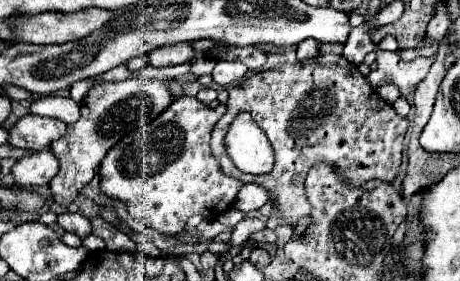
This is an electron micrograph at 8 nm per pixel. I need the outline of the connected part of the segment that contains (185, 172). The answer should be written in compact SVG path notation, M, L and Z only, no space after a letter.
M178 97L164 109L152 123L146 127L122 137L118 145L110 149L104 157L98 175L100 189L110 199L126 203L128 213L134 219L144 221L148 227L156 229L162 235L176 235L186 229L186 221L192 215L202 215L204 219L214 219L218 213L226 211L234 205L238 191L242 189L242 181L228 177L222 173L220 165L214 161L210 153L210 133L216 121L226 113L226 105L220 103L216 109L208 109L204 103L198 103L194 97Z

